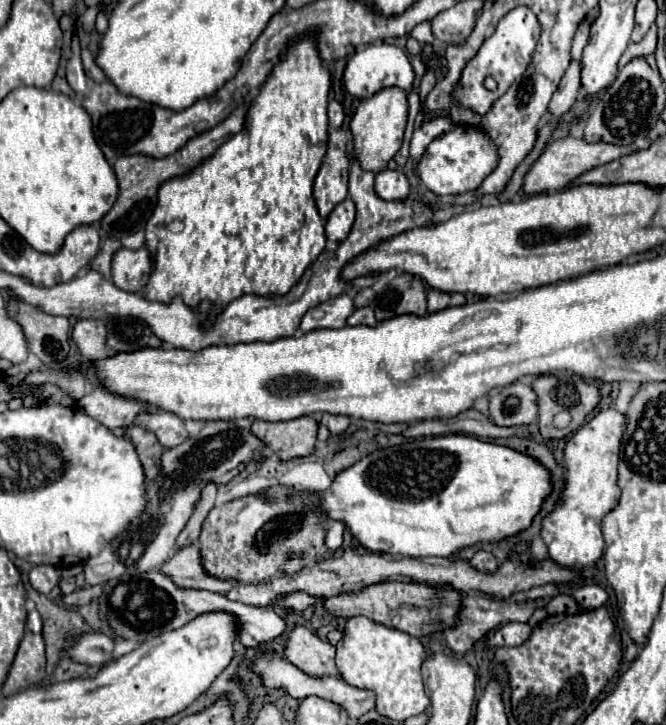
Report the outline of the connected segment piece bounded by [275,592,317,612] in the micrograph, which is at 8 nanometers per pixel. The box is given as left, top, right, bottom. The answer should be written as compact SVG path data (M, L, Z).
M293 592L293 594L285 596L285 598L279 598L275 604L301 612L301 610L305 610L307 606L311 606L311 604L315 604L315 602L317 602L317 598L313 598L313 596L305 594L305 592Z

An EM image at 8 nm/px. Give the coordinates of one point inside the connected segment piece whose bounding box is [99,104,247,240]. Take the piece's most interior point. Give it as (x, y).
(139, 177)

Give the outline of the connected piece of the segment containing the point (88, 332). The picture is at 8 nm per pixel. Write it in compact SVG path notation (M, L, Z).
M79 320L73 328L73 342L81 352L79 364L89 364L115 354L107 348L107 326L103 320Z

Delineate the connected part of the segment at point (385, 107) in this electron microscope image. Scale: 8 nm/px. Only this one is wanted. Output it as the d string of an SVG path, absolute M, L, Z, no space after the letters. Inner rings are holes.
M397 86L383 88L371 98L361 100L351 120L351 132L353 132L353 156L361 162L363 170L379 172L395 156L395 152L401 148L401 142L403 142L407 112L409 112L407 90L401 90Z

